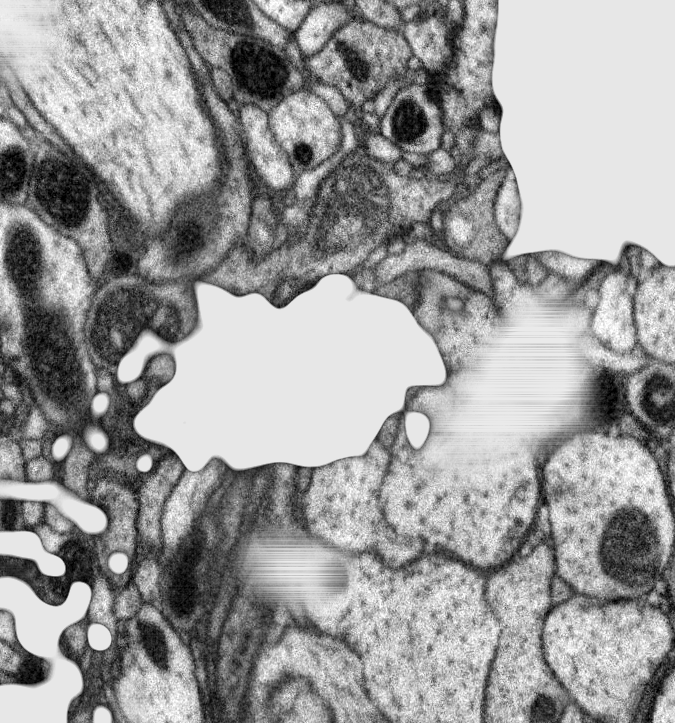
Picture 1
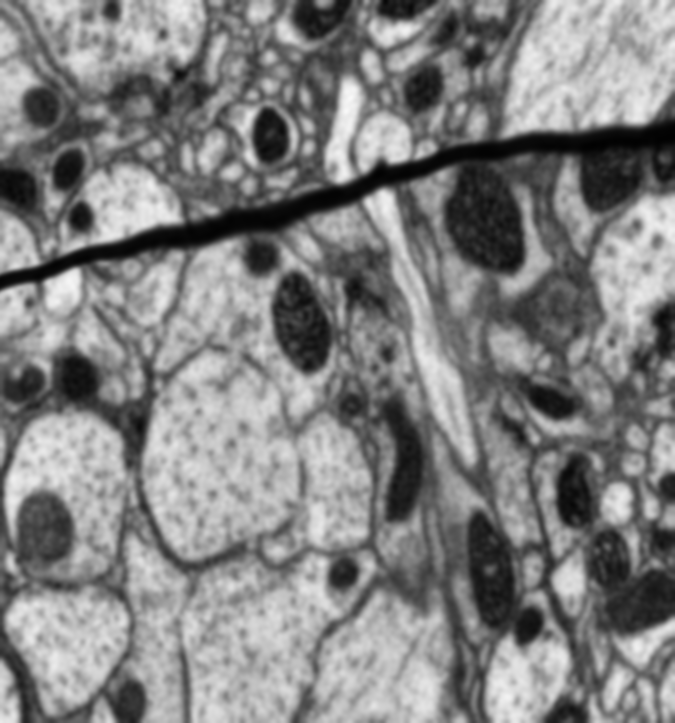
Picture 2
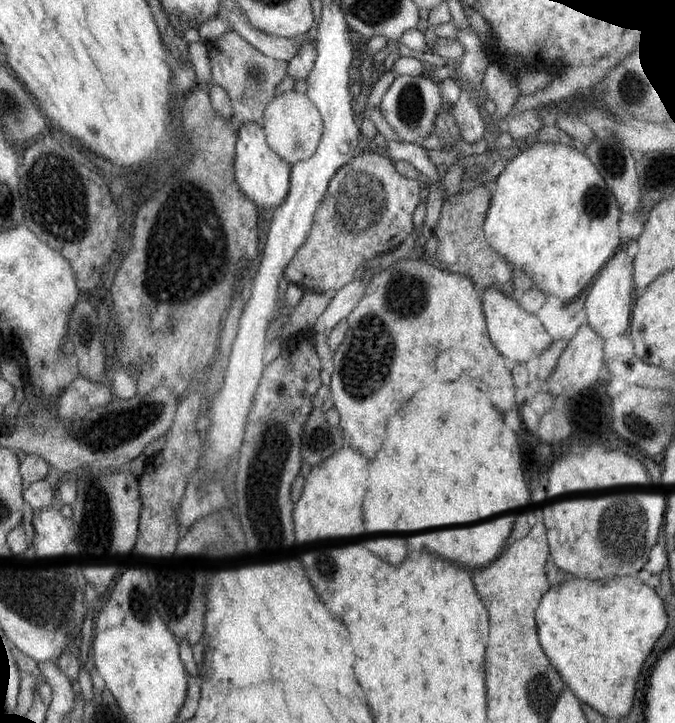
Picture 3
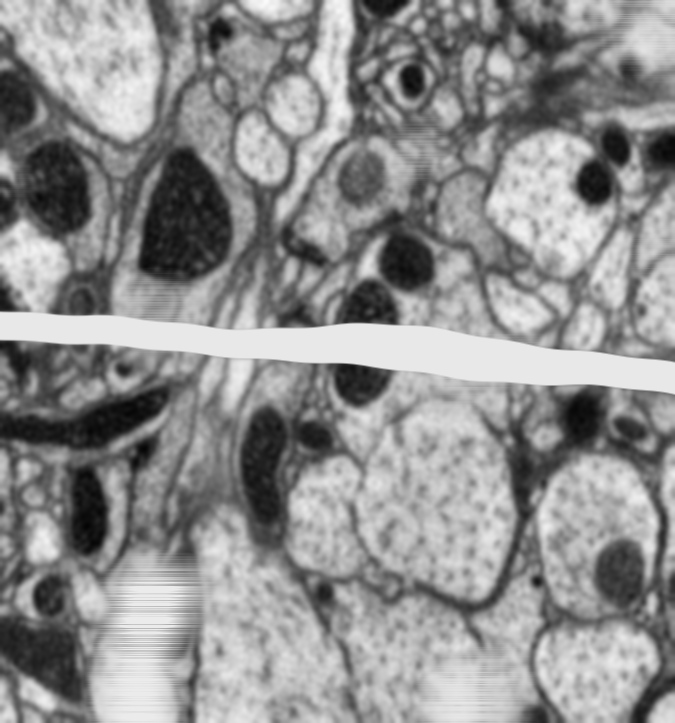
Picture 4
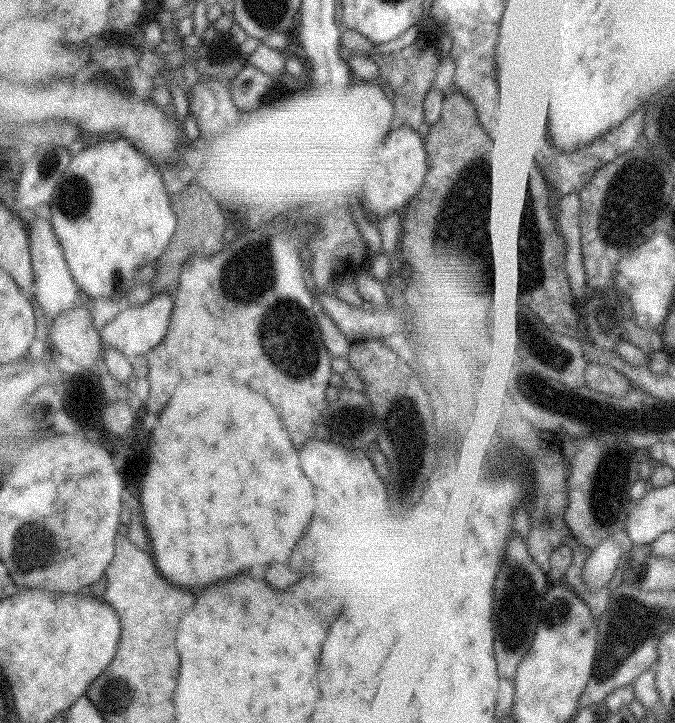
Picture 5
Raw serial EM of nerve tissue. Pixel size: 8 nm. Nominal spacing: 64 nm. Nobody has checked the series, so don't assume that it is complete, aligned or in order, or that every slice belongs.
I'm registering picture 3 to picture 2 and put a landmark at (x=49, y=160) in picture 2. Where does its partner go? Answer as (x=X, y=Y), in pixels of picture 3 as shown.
(x=629, y=144)

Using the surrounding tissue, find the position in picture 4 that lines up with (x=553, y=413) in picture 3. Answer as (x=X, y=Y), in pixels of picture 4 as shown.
(x=550, y=421)

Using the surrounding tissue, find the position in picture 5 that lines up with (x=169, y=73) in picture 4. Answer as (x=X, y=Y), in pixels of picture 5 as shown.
(x=485, y=80)

